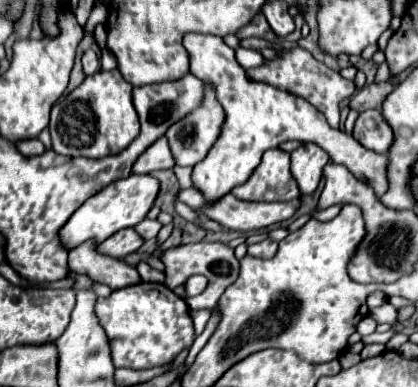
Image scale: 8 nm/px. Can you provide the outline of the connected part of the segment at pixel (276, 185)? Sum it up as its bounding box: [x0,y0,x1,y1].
[232,149,300,201]

